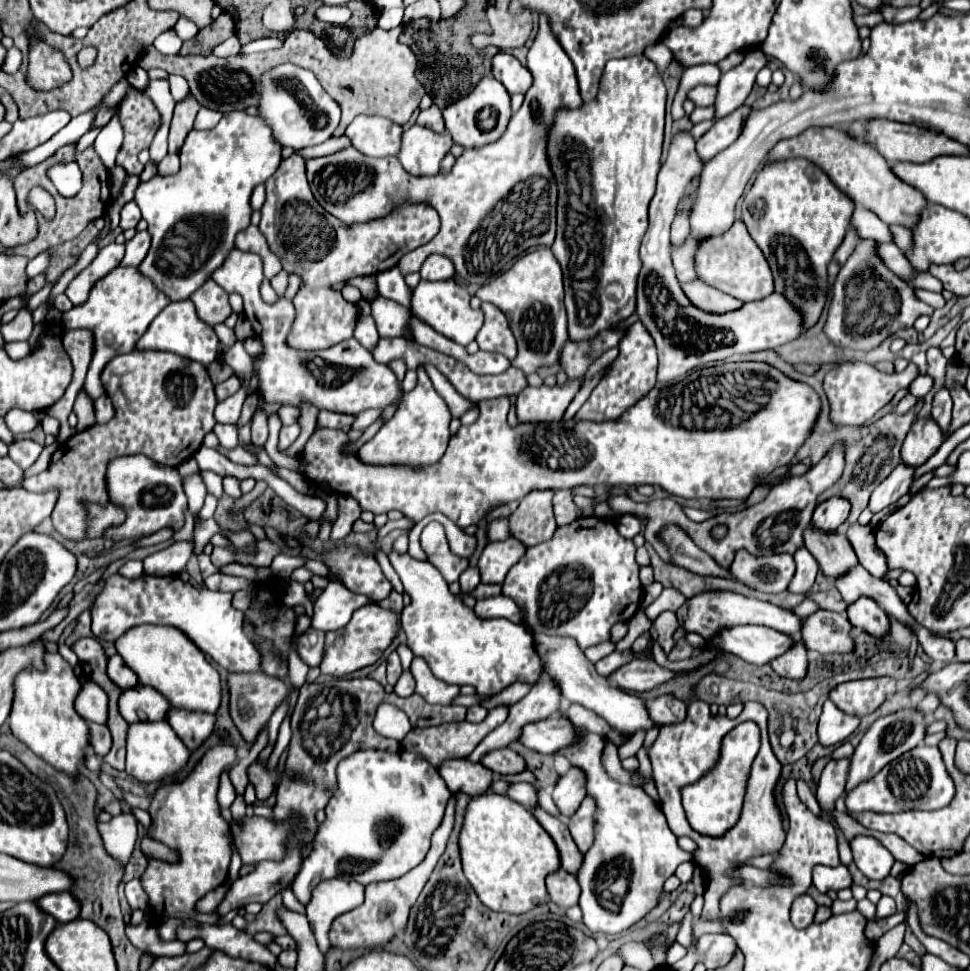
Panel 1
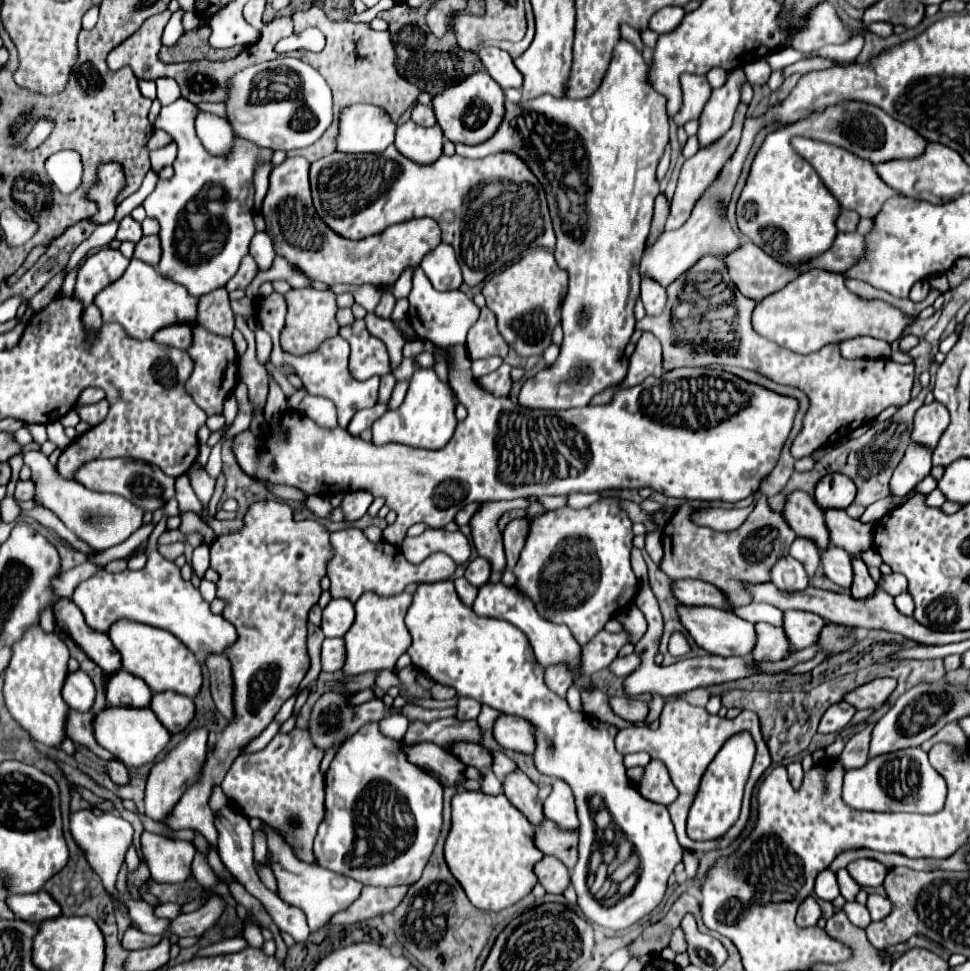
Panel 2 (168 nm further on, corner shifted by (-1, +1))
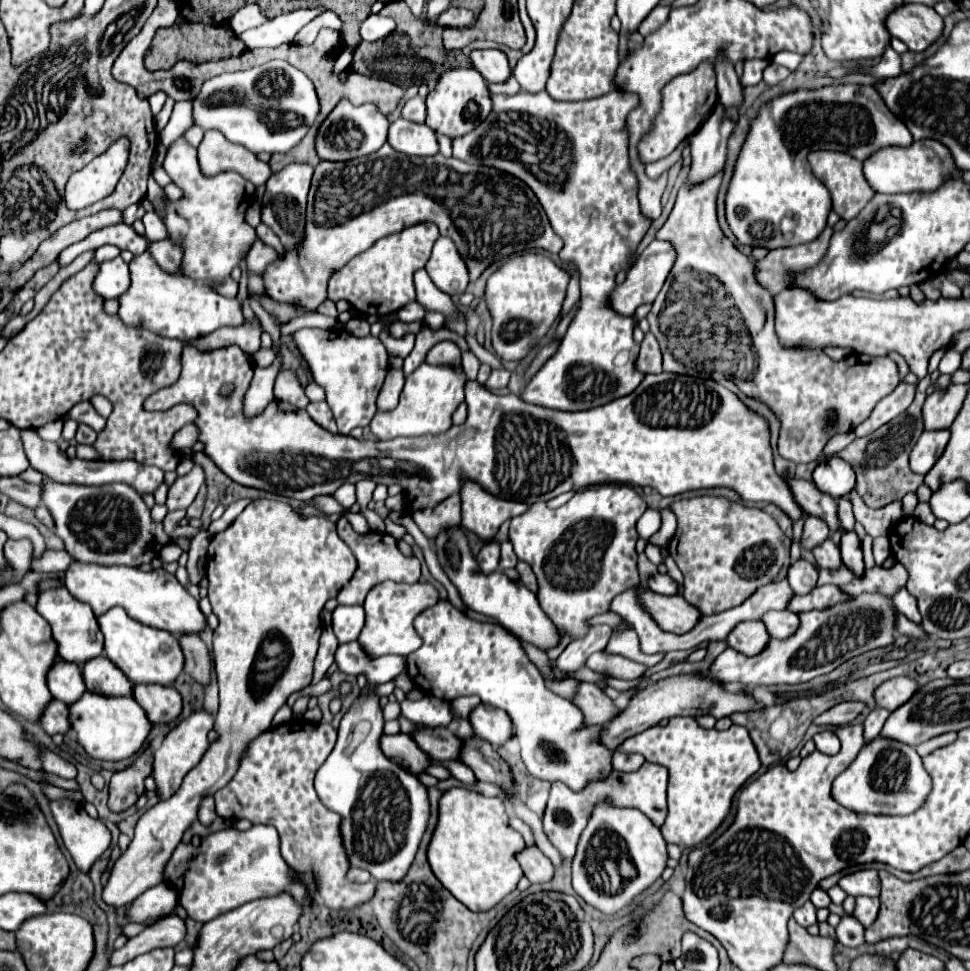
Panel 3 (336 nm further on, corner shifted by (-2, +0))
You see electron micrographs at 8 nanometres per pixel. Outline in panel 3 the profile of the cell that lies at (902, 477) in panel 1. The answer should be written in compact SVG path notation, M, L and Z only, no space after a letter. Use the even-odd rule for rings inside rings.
M934 430L922 432L916 446L910 452L910 470L916 474L928 474L938 456L944 452L946 442L950 438L950 430Z

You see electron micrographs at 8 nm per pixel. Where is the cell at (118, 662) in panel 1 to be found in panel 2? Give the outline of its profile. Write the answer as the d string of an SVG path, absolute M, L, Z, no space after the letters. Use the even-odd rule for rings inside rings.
M59 599L53 603L53 615L55 623L61 631L65 631L73 643L93 661L97 663L107 675L121 669L121 657L111 645L111 639L107 633L97 633L91 629L83 613L77 609L77 605L71 599Z

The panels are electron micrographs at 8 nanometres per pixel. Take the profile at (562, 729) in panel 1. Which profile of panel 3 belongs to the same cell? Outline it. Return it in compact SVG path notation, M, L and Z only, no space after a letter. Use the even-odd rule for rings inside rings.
M480 704L470 714L470 724L476 736L480 736L486 742L492 742L494 748L500 748L514 738L514 724L508 718L508 714L504 714L504 710L500 708Z

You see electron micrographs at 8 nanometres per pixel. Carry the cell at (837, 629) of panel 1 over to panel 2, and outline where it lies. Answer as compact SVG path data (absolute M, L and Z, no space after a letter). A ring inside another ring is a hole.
M807 611L783 613L783 631L787 631L787 641L795 649L805 649L815 645L823 625L825 621L815 613L807 613Z

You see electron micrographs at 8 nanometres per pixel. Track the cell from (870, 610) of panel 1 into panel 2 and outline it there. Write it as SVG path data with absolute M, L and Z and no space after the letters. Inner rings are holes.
M851 557L851 567L853 567L853 583L851 583L851 595L855 599L863 599L869 597L875 589L877 583L871 579L867 565L863 563L863 559L859 557Z

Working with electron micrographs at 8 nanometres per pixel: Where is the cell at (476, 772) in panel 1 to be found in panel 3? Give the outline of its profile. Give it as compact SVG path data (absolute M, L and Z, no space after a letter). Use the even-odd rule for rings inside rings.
M396 734L386 736L382 740L382 750L388 760L396 762L398 766L404 766L406 770L414 774L424 774L426 768L430 768L430 756L416 746L414 738L410 734Z

